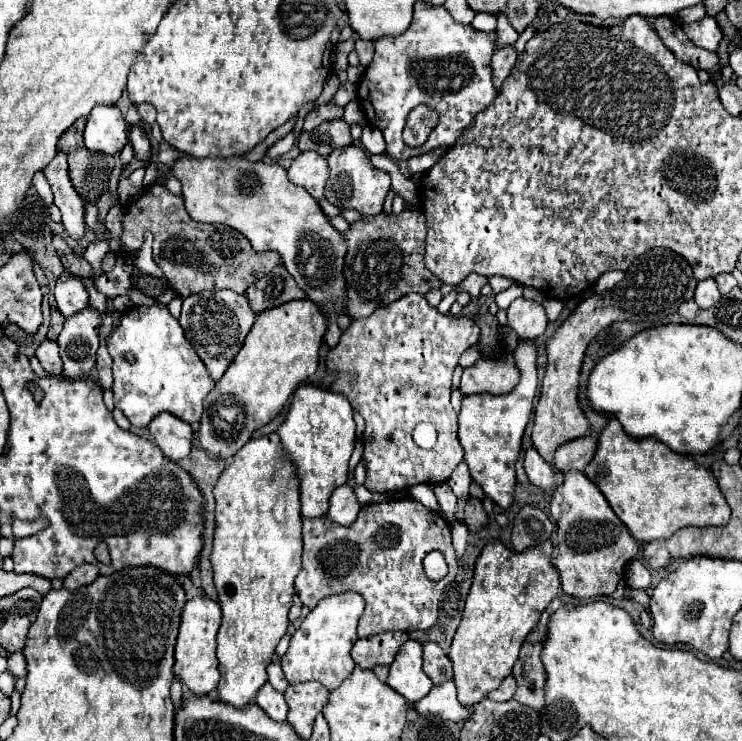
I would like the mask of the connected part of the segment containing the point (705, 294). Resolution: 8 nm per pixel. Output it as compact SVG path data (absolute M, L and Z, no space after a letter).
M702 280L698 282L696 286L696 292L694 292L694 302L700 306L700 308L710 308L714 306L716 302L720 300L720 292L716 288L716 280Z

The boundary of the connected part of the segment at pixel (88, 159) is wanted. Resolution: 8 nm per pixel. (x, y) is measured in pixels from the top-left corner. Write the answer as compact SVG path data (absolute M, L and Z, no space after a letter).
M84 118L76 120L74 126L70 126L62 134L58 142L58 150L68 156L68 174L74 190L82 196L84 202L96 204L100 196L108 190L115 159L112 155L90 152L84 146L82 140L84 124L86 124Z

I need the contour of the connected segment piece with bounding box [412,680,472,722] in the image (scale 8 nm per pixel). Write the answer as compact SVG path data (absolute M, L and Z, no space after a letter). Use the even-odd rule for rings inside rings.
M444 682L440 686L434 686L422 700L412 704L412 708L422 714L424 718L442 718L442 720L466 720L472 710L462 706L456 698L456 686L454 682Z

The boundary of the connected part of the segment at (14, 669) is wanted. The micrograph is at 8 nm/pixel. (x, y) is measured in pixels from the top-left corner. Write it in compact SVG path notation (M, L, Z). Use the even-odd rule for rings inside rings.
M10 654L8 656L8 672L14 678L24 678L26 676L26 658L24 658L24 654Z

